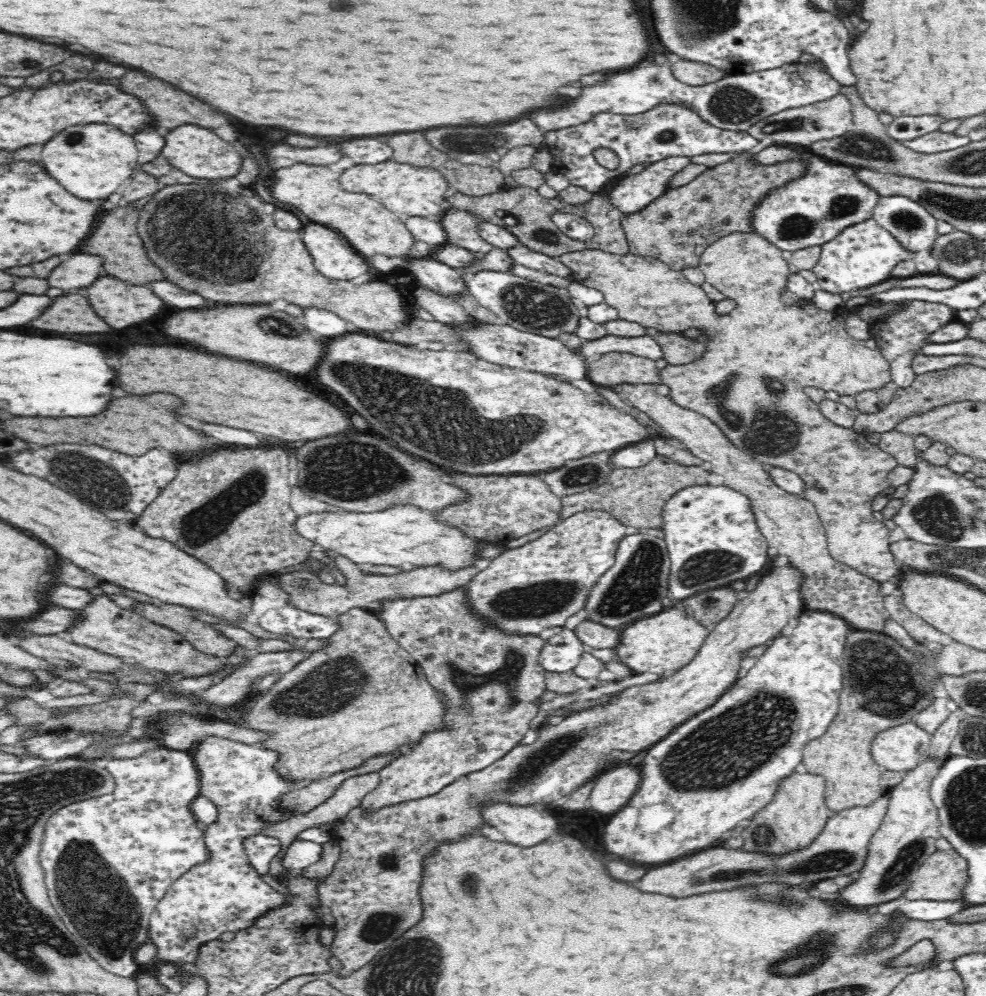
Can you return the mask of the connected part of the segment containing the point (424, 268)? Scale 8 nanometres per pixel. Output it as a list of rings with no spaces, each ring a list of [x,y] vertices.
[[[410,257],[404,262],[404,269],[410,272],[419,286],[428,287],[445,297],[455,298],[463,292],[468,294],[466,283],[458,270],[433,258]]]

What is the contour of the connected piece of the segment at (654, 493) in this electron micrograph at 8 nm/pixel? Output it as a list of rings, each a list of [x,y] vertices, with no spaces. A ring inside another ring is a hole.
[[[656,455],[654,460],[640,468],[614,468],[607,481],[590,490],[561,498],[561,511],[557,520],[588,509],[610,511],[620,523],[634,531],[641,528],[662,529],[662,508],[678,490],[688,486],[708,484],[709,471],[699,466],[684,466],[667,456]]]

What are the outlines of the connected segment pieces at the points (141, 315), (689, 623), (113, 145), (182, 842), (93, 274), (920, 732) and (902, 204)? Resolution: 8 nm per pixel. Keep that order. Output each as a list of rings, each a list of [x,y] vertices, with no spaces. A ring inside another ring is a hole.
[[[100,276],[88,290],[88,302],[94,312],[112,328],[126,328],[136,322],[144,322],[162,310],[162,300],[152,294],[146,286],[132,286],[112,276]]]
[[[668,604],[662,612],[621,628],[620,644],[614,652],[617,660],[628,665],[636,674],[649,672],[664,676],[686,666],[698,654],[708,636],[708,630],[700,622],[684,610]]]
[[[106,124],[70,126],[56,134],[42,148],[42,164],[46,172],[72,196],[82,200],[98,200],[114,194],[120,184],[126,184],[130,176],[134,176],[137,163],[134,158],[138,158],[134,138]]]
[[[161,746],[158,750],[144,752],[134,758],[108,758],[103,762],[106,770],[112,774],[115,780],[115,789],[112,793],[94,798],[87,798],[83,801],[71,802],[63,806],[48,818],[45,824],[43,843],[39,852],[39,860],[43,868],[44,883],[46,883],[49,899],[56,909],[60,920],[68,932],[79,942],[88,954],[99,962],[102,968],[108,972],[123,976],[124,978],[133,977],[141,966],[135,960],[135,951],[148,942],[149,922],[155,906],[162,900],[169,887],[180,878],[191,866],[207,861],[209,852],[203,842],[203,832],[196,827],[196,819],[192,814],[190,803],[199,794],[199,772],[195,767],[193,758],[189,752],[180,750],[169,750],[168,747]]]
[[[72,254],[70,260],[58,264],[46,278],[50,286],[70,290],[90,286],[102,272],[102,258],[91,254]]]
[[[911,721],[890,727],[872,741],[871,756],[883,770],[903,773],[927,757],[931,735]]]
[[[906,196],[881,197],[874,208],[873,219],[912,252],[931,250],[939,237],[937,218]]]

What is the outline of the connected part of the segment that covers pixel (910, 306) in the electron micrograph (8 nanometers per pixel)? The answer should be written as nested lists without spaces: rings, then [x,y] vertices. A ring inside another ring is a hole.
[[[913,300],[903,301],[903,304],[905,304],[903,309],[892,311],[879,321],[870,324],[869,330],[872,343],[890,365],[891,381],[900,389],[912,384],[916,374],[911,364],[918,352],[928,344],[928,336],[942,326],[954,322],[957,312],[955,308],[935,302]]]

